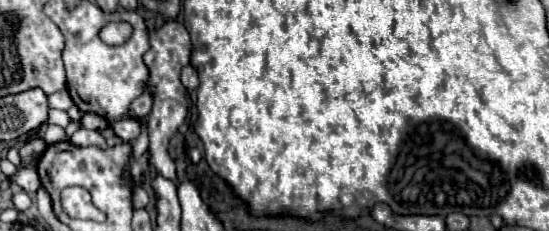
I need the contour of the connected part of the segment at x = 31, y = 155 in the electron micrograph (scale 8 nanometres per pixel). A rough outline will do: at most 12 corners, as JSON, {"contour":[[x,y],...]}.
{"contour":[[32,140],[20,150],[22,166],[36,168],[46,148],[44,140]]}

